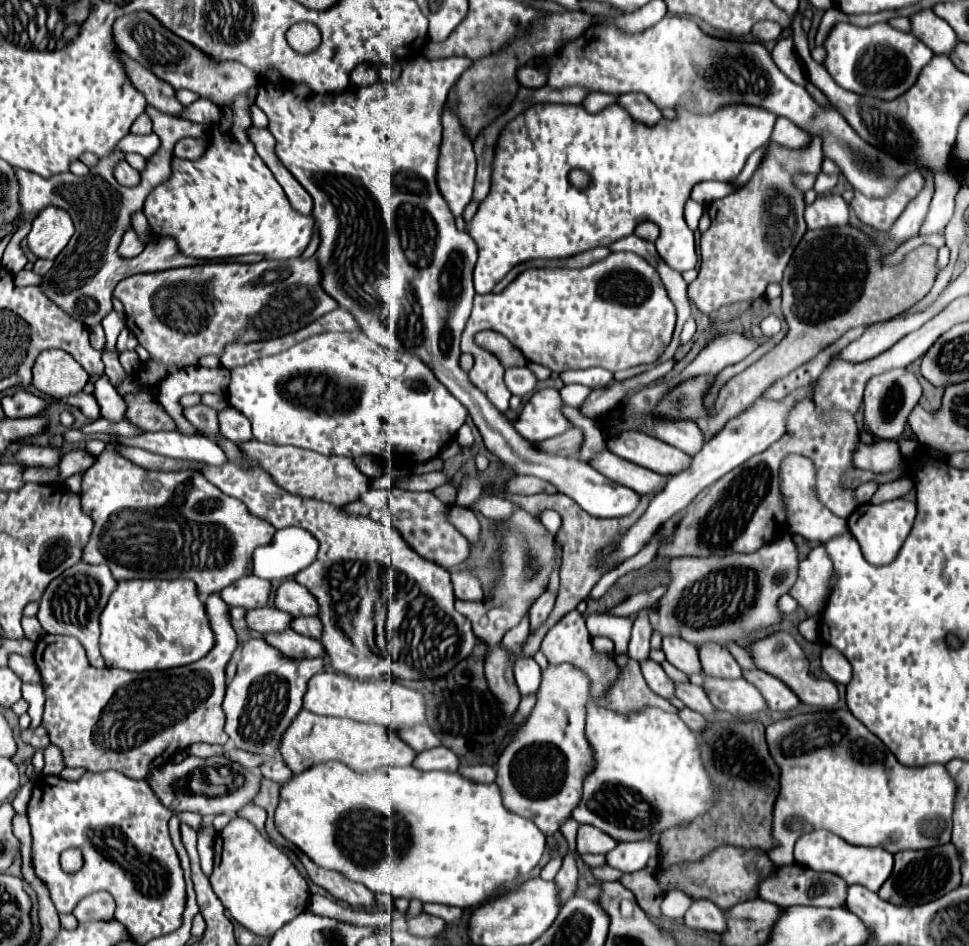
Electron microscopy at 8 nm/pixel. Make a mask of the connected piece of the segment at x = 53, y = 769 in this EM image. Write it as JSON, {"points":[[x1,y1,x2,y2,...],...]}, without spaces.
{"points":[[47,745,43,749,43,755,45,755,45,769,43,769,43,775,59,775,61,769,65,769,65,763,63,763,63,755,61,755,61,749,57,745]]}

